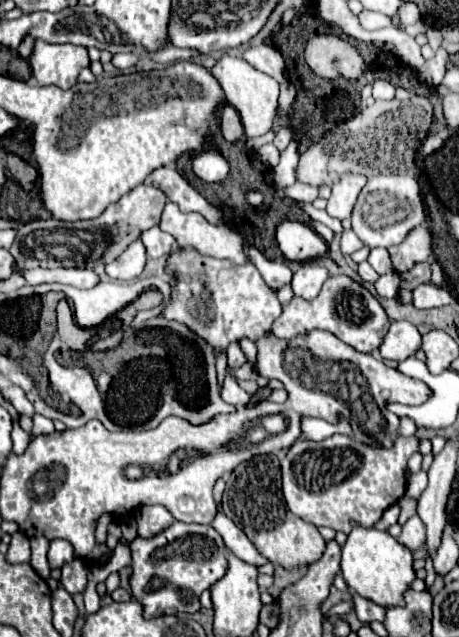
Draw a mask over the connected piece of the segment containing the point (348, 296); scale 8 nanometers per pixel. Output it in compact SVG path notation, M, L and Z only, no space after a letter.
M332 276L324 282L318 298L306 302L306 300L294 296L290 300L290 304L286 304L282 308L282 314L274 320L272 334L276 338L290 340L294 336L306 334L310 330L326 330L326 332L332 332L342 342L356 348L358 352L372 354L384 342L388 328L390 328L390 320L388 320L384 308L366 288L362 288L358 282L354 282L348 276Z

